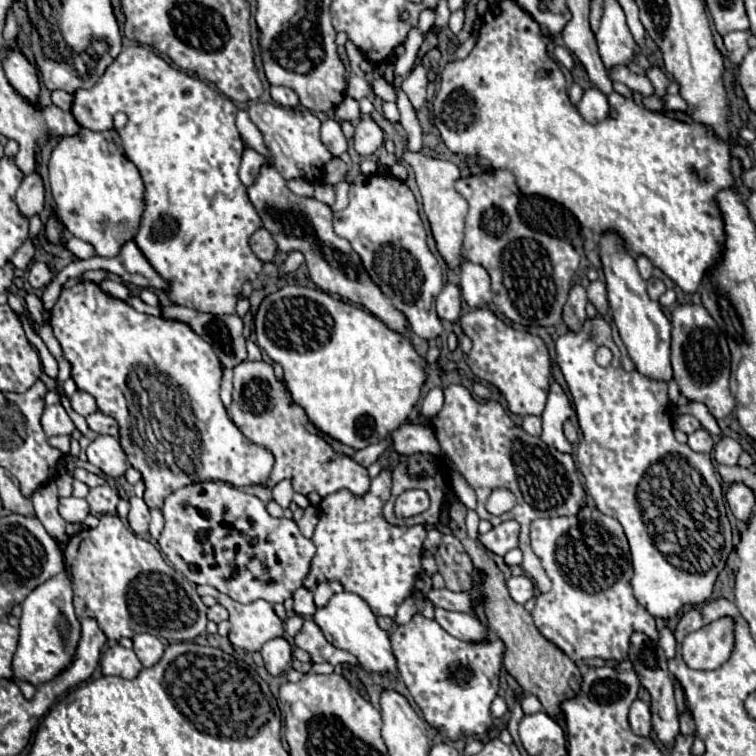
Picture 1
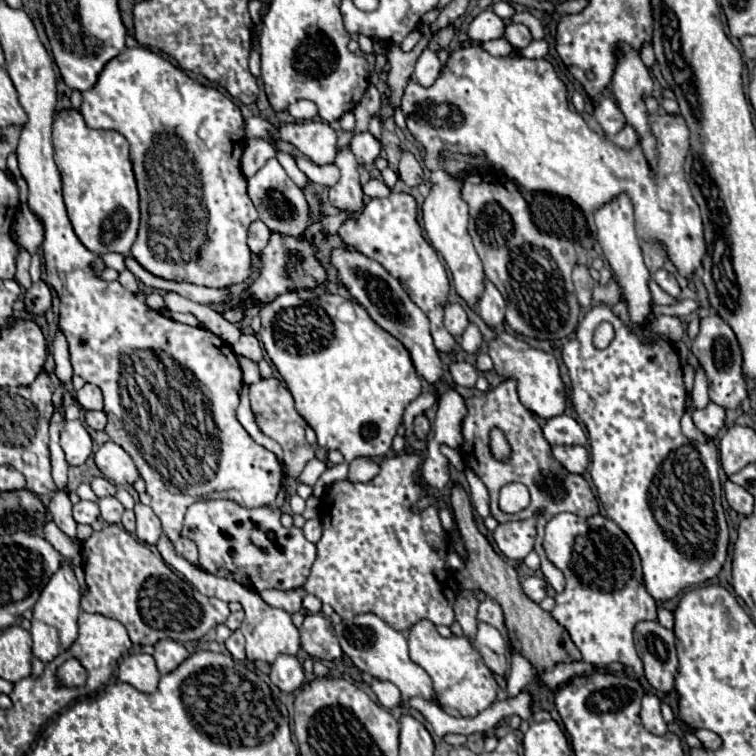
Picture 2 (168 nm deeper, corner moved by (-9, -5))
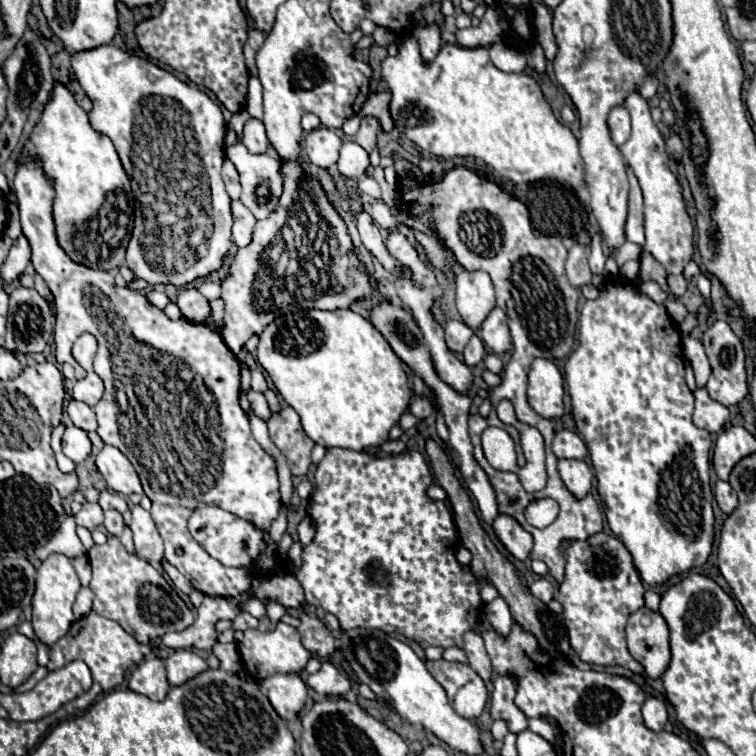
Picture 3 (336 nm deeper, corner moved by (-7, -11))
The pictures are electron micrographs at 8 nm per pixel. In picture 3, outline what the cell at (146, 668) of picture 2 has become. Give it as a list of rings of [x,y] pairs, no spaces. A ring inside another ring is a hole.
[[[145,658],[129,676],[129,688],[133,692],[139,692],[151,700],[163,700],[167,690],[169,690],[169,682],[165,676],[165,666],[163,660],[159,658]]]

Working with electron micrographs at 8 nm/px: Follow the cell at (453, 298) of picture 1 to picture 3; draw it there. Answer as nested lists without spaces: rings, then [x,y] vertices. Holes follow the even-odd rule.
[[[447,320],[445,322],[445,340],[449,350],[453,352],[463,352],[465,344],[469,342],[469,338],[473,336],[473,330],[463,324],[461,320]]]

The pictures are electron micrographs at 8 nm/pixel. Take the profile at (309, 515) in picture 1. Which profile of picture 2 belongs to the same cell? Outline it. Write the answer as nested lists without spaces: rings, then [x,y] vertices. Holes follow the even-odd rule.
[[[315,518],[315,520],[307,520],[305,522],[305,526],[303,526],[303,532],[305,532],[305,538],[309,540],[309,542],[317,542],[319,538],[321,538],[321,522]]]

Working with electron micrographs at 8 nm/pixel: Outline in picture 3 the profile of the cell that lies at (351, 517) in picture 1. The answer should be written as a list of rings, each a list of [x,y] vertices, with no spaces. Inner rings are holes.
[[[329,448],[325,458],[321,460],[321,464],[317,466],[315,472],[315,490],[309,498],[309,506],[307,512],[315,522],[315,538],[309,546],[303,548],[303,566],[299,568],[299,572],[295,574],[295,578],[299,580],[299,584],[305,590],[305,600],[311,606],[321,606],[325,612],[331,612],[337,616],[339,624],[343,630],[351,630],[351,628],[375,628],[375,630],[383,630],[387,634],[397,632],[403,634],[409,640],[419,642],[423,648],[427,646],[461,646],[461,636],[465,630],[473,628],[477,630],[477,620],[481,616],[481,598],[479,598],[479,586],[481,582],[471,574],[469,566],[461,566],[455,558],[455,544],[457,544],[457,528],[453,522],[453,514],[447,508],[445,502],[431,502],[425,494],[427,486],[433,482],[429,466],[425,462],[425,458],[419,452],[401,452],[401,454],[387,454],[387,456],[369,456],[365,452],[353,452],[353,450],[345,450],[345,448]]]

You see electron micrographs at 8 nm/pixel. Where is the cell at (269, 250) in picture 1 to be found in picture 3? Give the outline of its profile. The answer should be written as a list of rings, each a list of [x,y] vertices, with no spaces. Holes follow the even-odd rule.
[[[233,200],[233,218],[235,218],[233,242],[239,248],[245,248],[247,244],[251,244],[251,236],[253,236],[257,220],[255,220],[255,216],[251,216],[251,212],[239,200]]]

